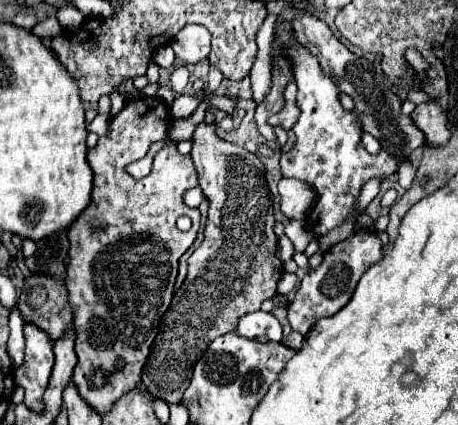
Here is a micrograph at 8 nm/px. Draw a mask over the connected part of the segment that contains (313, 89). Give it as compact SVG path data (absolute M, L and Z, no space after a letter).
M278 23L276 35L276 43L286 49L286 55L292 61L298 85L296 105L302 111L298 123L292 129L296 133L296 143L290 151L284 151L280 155L280 167L284 177L296 177L316 189L318 199L306 219L306 225L316 237L322 237L356 215L356 201L360 197L362 187L370 179L388 179L396 173L398 163L386 151L370 155L364 149L360 121L352 111L342 109L338 101L338 87L320 69L318 61L314 61L314 57L292 39L292 27L286 23Z

